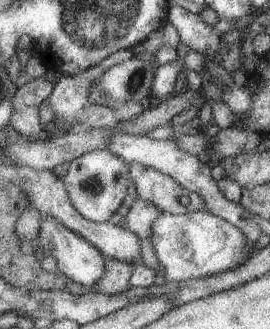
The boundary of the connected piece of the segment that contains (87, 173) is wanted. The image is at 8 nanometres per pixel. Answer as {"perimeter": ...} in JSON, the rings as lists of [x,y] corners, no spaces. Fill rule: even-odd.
{"perimeter":[[[106,148],[83,153],[69,162],[66,174],[62,177],[71,206],[83,218],[91,222],[108,222],[121,205],[129,185],[128,165]]]}

